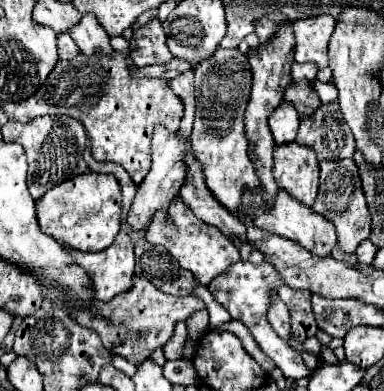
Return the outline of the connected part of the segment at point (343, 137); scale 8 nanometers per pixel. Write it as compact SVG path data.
M337 102L321 106L311 118L303 118L295 142L311 148L319 162L351 158L355 152L353 134Z

